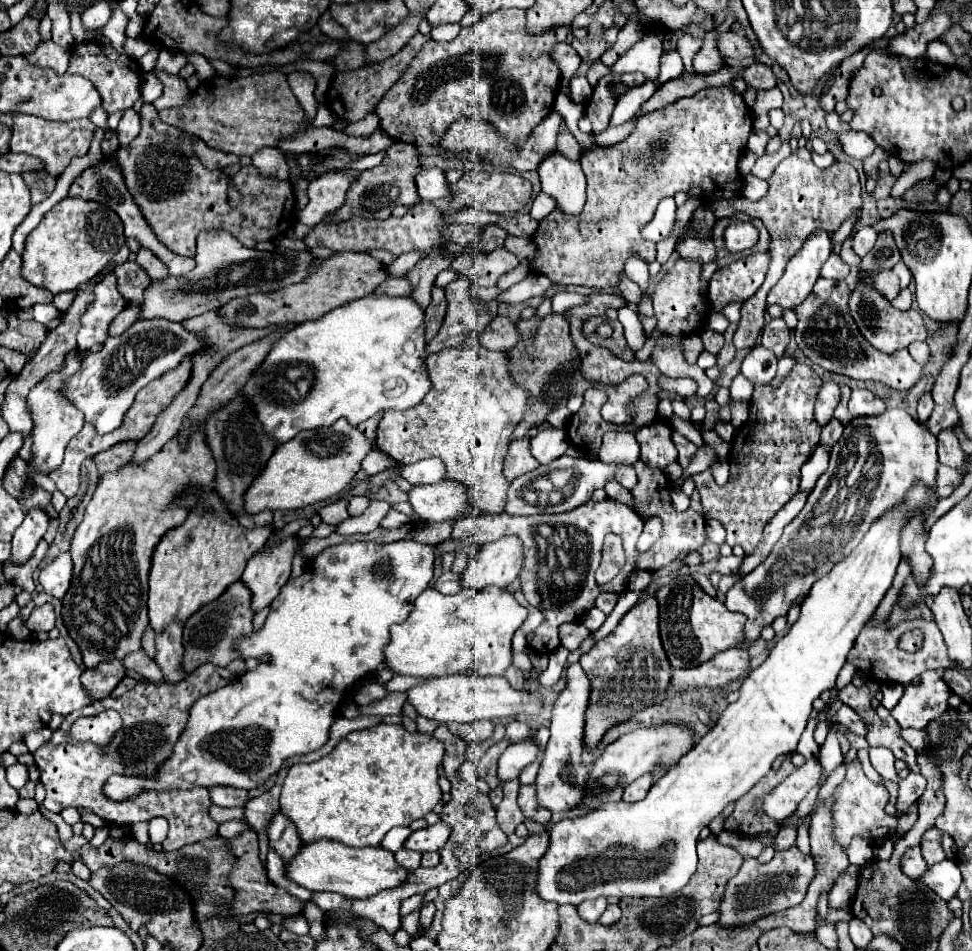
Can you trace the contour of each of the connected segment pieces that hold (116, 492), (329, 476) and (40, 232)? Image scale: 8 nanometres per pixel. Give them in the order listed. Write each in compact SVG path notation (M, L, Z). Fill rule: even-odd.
M193 430L189 436L189 442L181 446L177 442L179 438L173 436L157 454L153 454L149 460L137 464L127 462L115 472L107 472L101 476L97 490L85 510L85 518L79 524L73 542L71 542L71 556L73 556L73 582L69 588L69 594L63 598L63 622L73 636L73 640L79 644L83 652L83 662L87 668L97 666L105 658L119 658L123 660L129 652L135 652L141 648L141 636L147 620L147 572L151 568L151 554L155 544L161 540L161 536L171 530L173 526L179 526L185 522L189 508L187 506L171 506L183 490L189 490L191 486L195 490L205 490L213 484L215 478L215 460L211 454L211 448L205 440L203 430Z
M345 418L337 420L333 426L323 426L315 430L303 430L297 438L279 444L269 458L261 476L253 488L245 492L247 512L257 514L265 508L269 510L295 510L307 504L315 504L339 494L359 472L361 460L371 452L365 434L349 424Z
M65 198L59 204L55 204L39 222L39 226L27 236L25 252L23 252L23 278L33 282L35 286L47 288L51 294L77 290L79 284L91 280L95 274L99 274L107 262L119 252L119 248L125 244L123 234L123 222L121 218L105 204L89 202L81 198Z

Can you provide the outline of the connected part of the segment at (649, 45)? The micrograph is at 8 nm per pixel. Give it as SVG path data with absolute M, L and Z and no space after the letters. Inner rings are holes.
M653 28L643 40L639 40L625 56L621 56L611 70L617 74L639 70L647 78L655 78L659 74L659 58L663 54L663 28Z

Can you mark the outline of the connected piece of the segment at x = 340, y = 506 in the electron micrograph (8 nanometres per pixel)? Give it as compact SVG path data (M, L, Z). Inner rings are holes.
M339 500L339 502L335 502L335 504L329 504L329 506L325 506L325 508L319 510L319 516L323 518L325 524L337 526L337 524L341 524L345 518L349 518L347 502L345 502L345 500Z

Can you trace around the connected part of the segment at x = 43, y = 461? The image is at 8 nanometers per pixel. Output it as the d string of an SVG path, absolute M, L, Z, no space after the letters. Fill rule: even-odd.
M73 348L67 356L65 356L65 362L61 366L61 370L57 372L51 372L47 374L39 384L35 384L29 392L29 400L27 400L27 410L29 410L29 416L33 420L33 432L31 432L31 438L33 438L33 446L31 446L31 460L27 460L27 476L31 480L31 486L35 486L35 476L37 474L43 474L43 476L49 476L53 470L57 470L63 462L63 452L65 452L65 446L69 444L69 438L73 438L81 428L83 428L83 416L81 412L75 408L75 404L63 396L63 386L65 386L65 380L73 378L73 374L81 368L85 356L83 354L77 354L79 350Z

